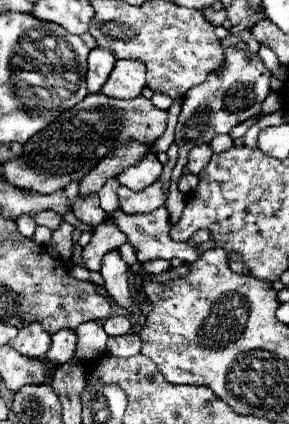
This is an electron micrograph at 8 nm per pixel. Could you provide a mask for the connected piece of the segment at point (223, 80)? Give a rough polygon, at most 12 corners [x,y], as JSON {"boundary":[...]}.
{"boundary":[[257,55],[223,69],[183,99],[177,163],[197,143],[259,115],[271,75]]}

